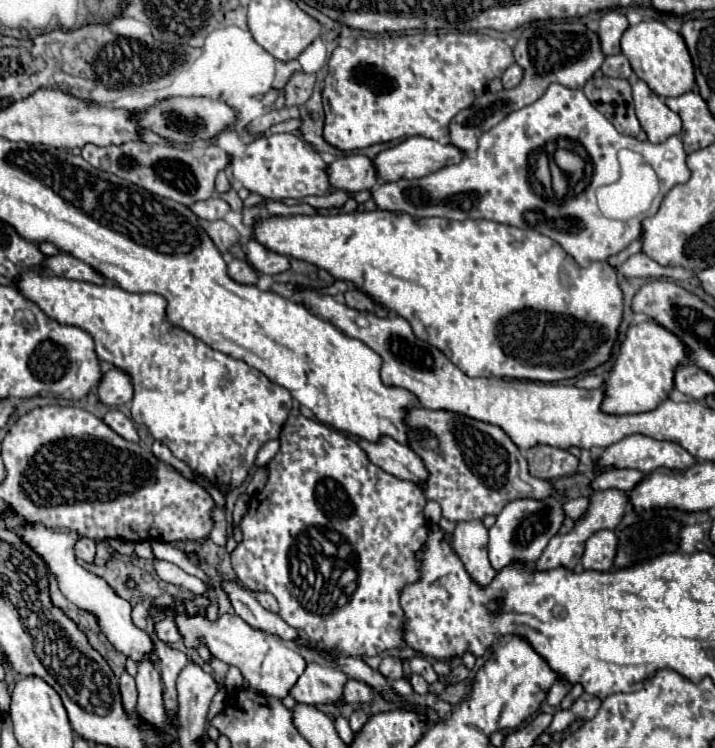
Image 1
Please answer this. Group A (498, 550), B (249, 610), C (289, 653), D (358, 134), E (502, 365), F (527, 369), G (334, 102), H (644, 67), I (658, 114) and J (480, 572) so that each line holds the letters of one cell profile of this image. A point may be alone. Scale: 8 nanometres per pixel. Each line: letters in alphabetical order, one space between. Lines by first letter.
A
B
C
D G
E F
H
I
J

